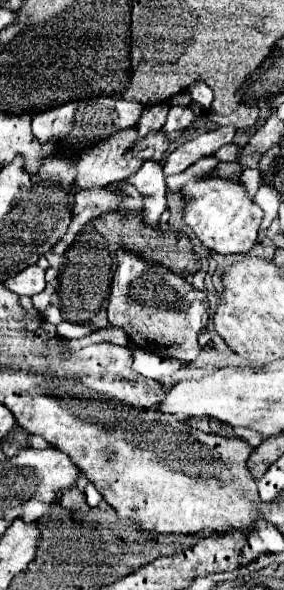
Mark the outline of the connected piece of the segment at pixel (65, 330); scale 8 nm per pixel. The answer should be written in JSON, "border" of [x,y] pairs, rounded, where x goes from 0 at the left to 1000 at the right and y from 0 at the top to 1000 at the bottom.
{"border":[[[208,547],[201,551],[201,568],[229,575],[278,575],[320,564],[320,554],[299,551],[264,551],[264,547]]]}

